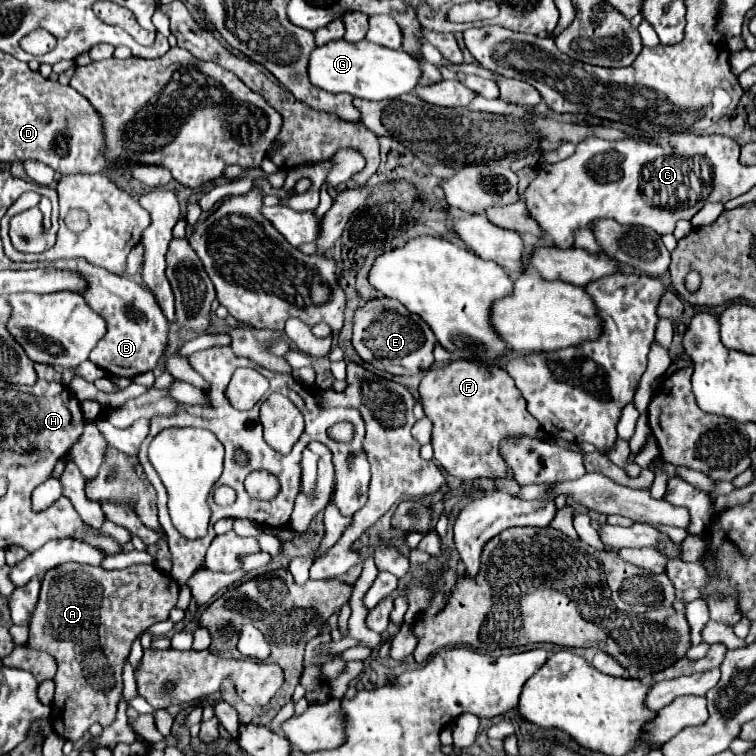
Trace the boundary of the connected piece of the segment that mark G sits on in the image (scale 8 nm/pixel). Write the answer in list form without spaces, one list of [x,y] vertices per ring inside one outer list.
[[[345,39],[329,41],[321,47],[315,47],[309,57],[309,81],[311,85],[329,91],[329,93],[349,93],[367,101],[385,101],[397,99],[401,93],[411,93],[419,83],[419,65],[417,61],[399,51],[373,45],[367,39],[359,43],[347,43]]]

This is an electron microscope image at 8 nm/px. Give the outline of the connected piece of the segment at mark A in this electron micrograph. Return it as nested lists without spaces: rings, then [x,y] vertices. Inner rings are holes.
[[[63,563],[45,571],[41,579],[41,593],[37,607],[29,623],[29,649],[45,651],[57,661],[55,697],[51,705],[51,725],[53,731],[65,741],[77,743],[93,723],[103,723],[105,705],[119,705],[123,691],[123,665],[131,653],[131,645],[141,633],[169,619],[169,611],[175,607],[179,595],[179,585],[159,571],[155,565],[133,565],[121,571],[107,571],[103,567],[81,565],[81,563]]]

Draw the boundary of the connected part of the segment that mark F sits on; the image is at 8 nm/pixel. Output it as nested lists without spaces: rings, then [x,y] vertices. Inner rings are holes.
[[[461,359],[433,367],[421,379],[419,399],[433,423],[431,443],[435,461],[459,479],[507,479],[513,473],[501,455],[501,441],[521,435],[547,439],[537,419],[527,411],[527,401],[513,383],[513,377],[499,365]]]

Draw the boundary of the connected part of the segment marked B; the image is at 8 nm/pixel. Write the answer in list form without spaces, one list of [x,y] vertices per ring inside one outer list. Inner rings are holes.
[[[61,259],[53,263],[45,263],[45,265],[79,273],[87,281],[85,291],[81,293],[83,299],[107,323],[107,333],[91,351],[89,361],[93,361],[97,367],[101,367],[109,375],[129,377],[129,379],[139,373],[155,369],[167,343],[167,319],[161,313],[149,289],[145,289],[143,285],[123,275],[113,275],[107,269],[95,267],[87,263],[85,259]]]

